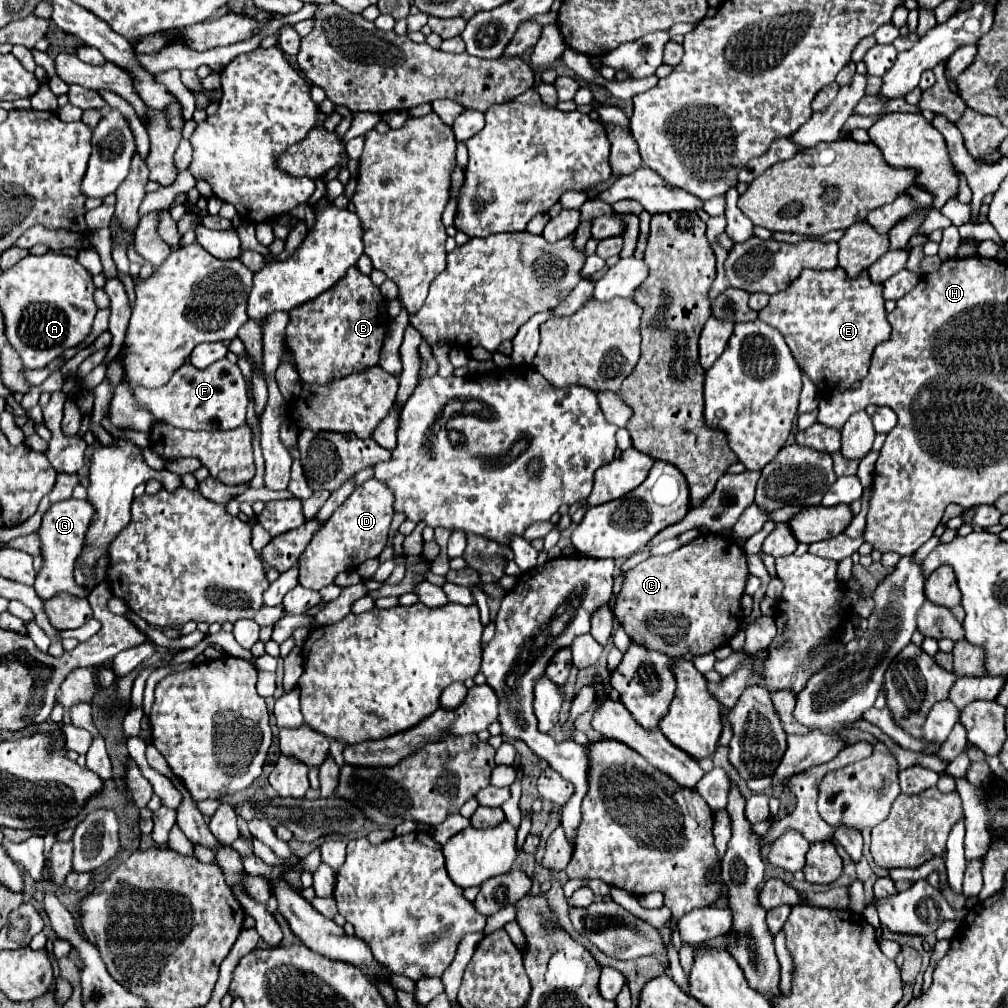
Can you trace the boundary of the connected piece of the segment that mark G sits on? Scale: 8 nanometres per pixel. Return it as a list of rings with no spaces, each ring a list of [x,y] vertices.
[[[75,498],[55,502],[43,514],[43,522],[39,528],[43,566],[35,576],[35,590],[43,600],[49,600],[59,592],[69,592],[79,596],[79,586],[73,578],[73,568],[75,568],[75,558],[79,556],[79,550],[83,546],[83,538],[91,516],[93,516],[93,506],[85,500],[75,500]]]

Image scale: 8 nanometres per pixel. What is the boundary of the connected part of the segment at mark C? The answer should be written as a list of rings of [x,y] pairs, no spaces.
[[[701,534],[693,542],[683,544],[679,550],[665,556],[647,558],[629,570],[625,574],[623,590],[615,600],[615,616],[631,640],[645,644],[651,650],[665,652],[667,656],[709,654],[727,644],[729,638],[739,630],[743,620],[739,596],[745,590],[747,578],[749,570],[745,552],[733,538],[725,540],[719,534]]]

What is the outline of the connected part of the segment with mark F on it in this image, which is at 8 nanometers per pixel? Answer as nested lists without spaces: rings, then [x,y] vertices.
[[[221,358],[213,362],[209,368],[199,370],[193,364],[183,364],[165,388],[157,388],[153,392],[137,392],[149,410],[159,422],[167,422],[181,430],[233,430],[245,424],[245,380],[237,364]]]

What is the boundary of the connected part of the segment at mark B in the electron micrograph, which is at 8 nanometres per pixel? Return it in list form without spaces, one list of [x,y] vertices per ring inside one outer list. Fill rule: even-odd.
[[[353,266],[341,284],[335,284],[329,292],[317,296],[317,300],[309,300],[301,304],[301,308],[289,312],[285,344],[303,382],[329,384],[329,380],[339,380],[375,366],[379,362],[387,326],[385,298],[371,278]]]

